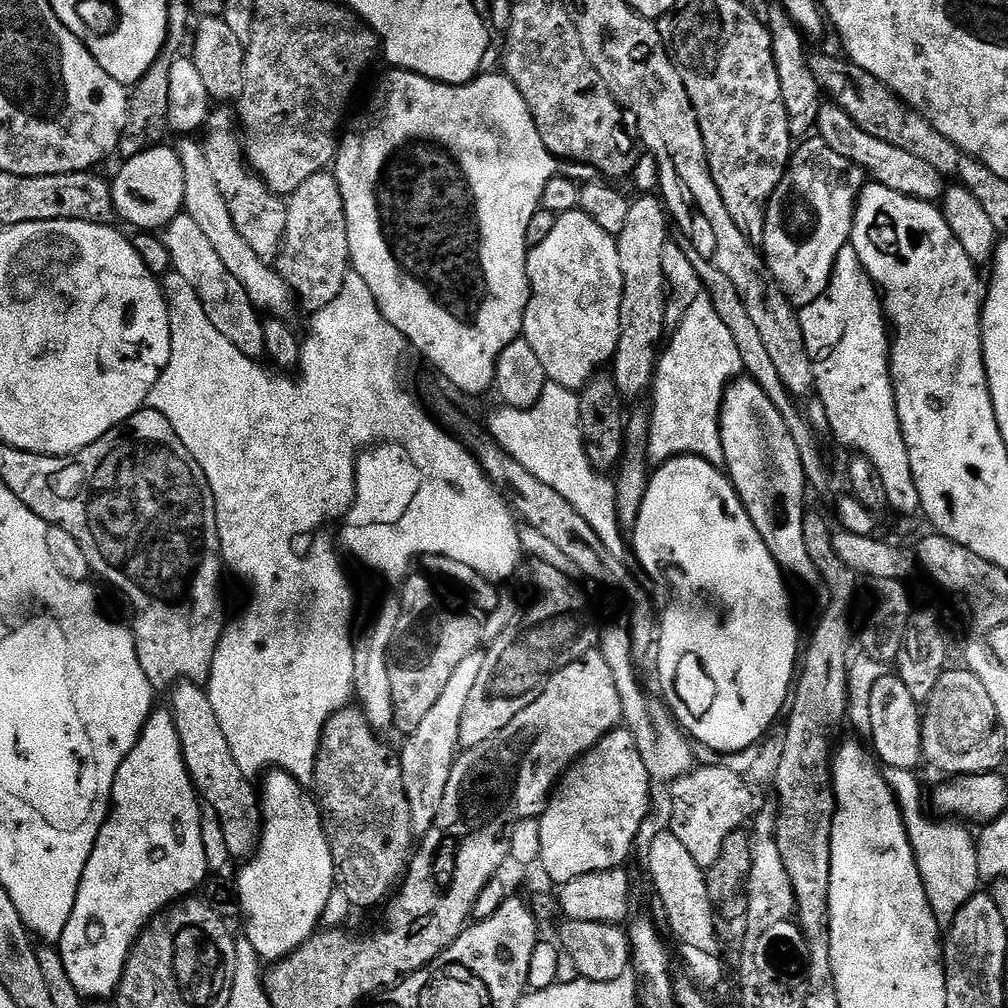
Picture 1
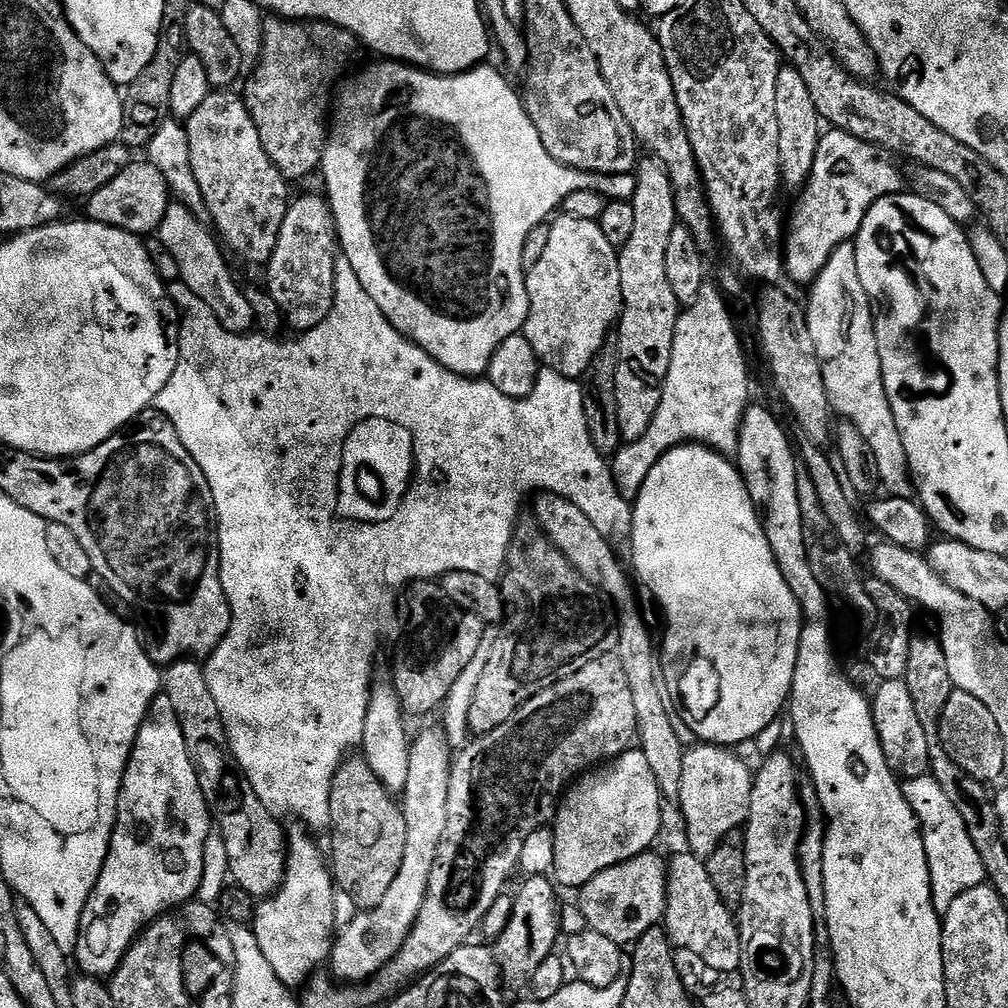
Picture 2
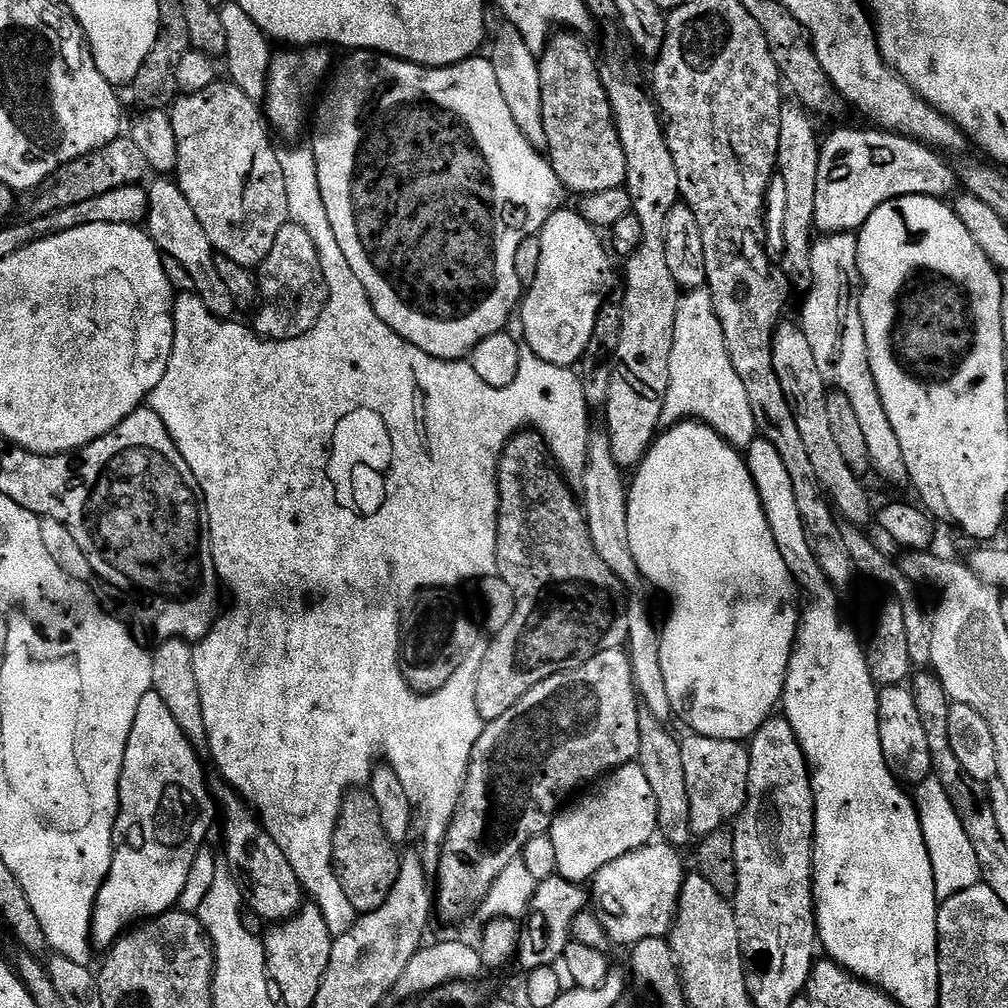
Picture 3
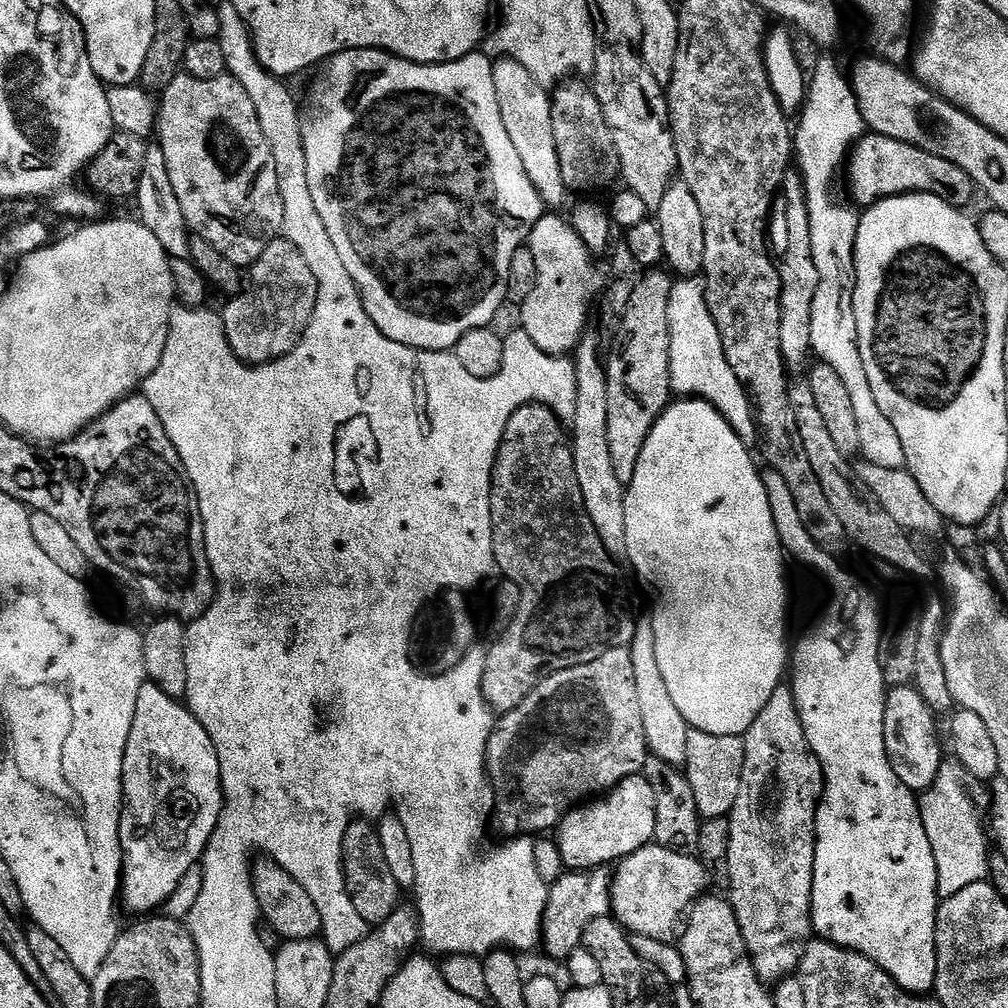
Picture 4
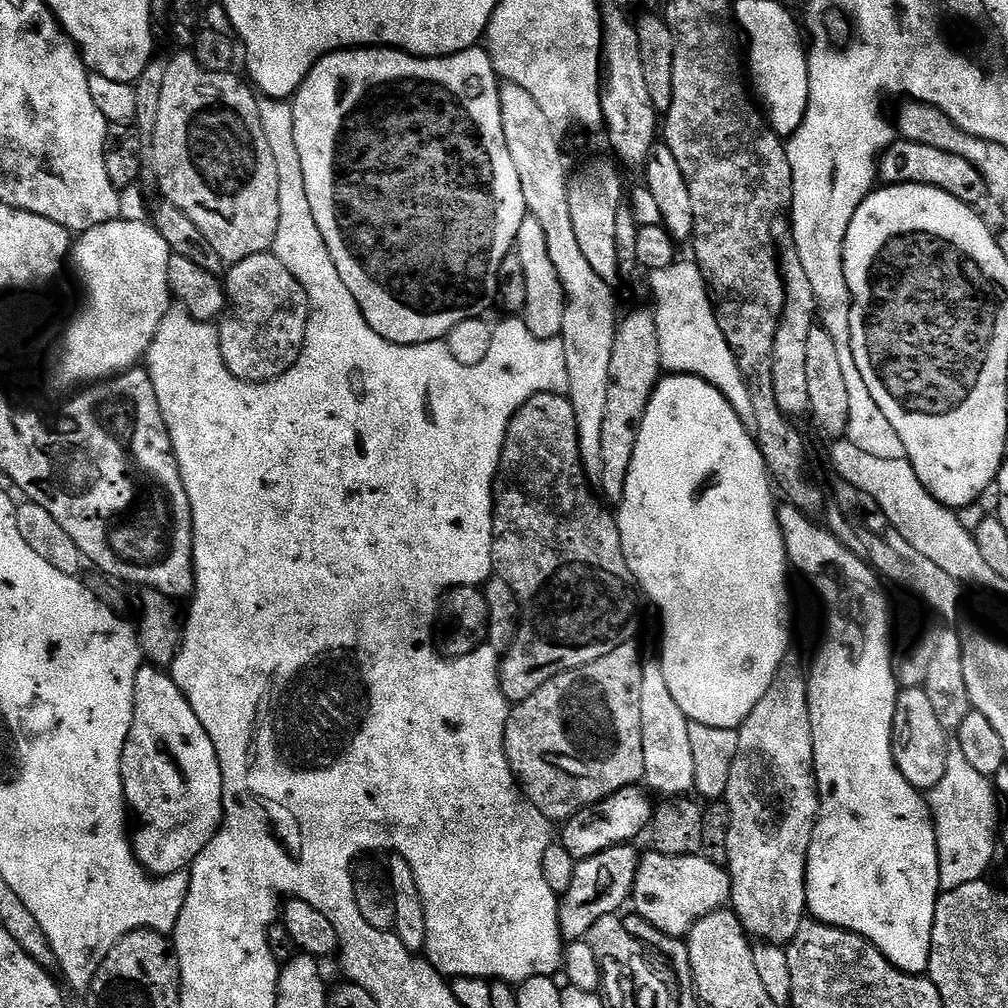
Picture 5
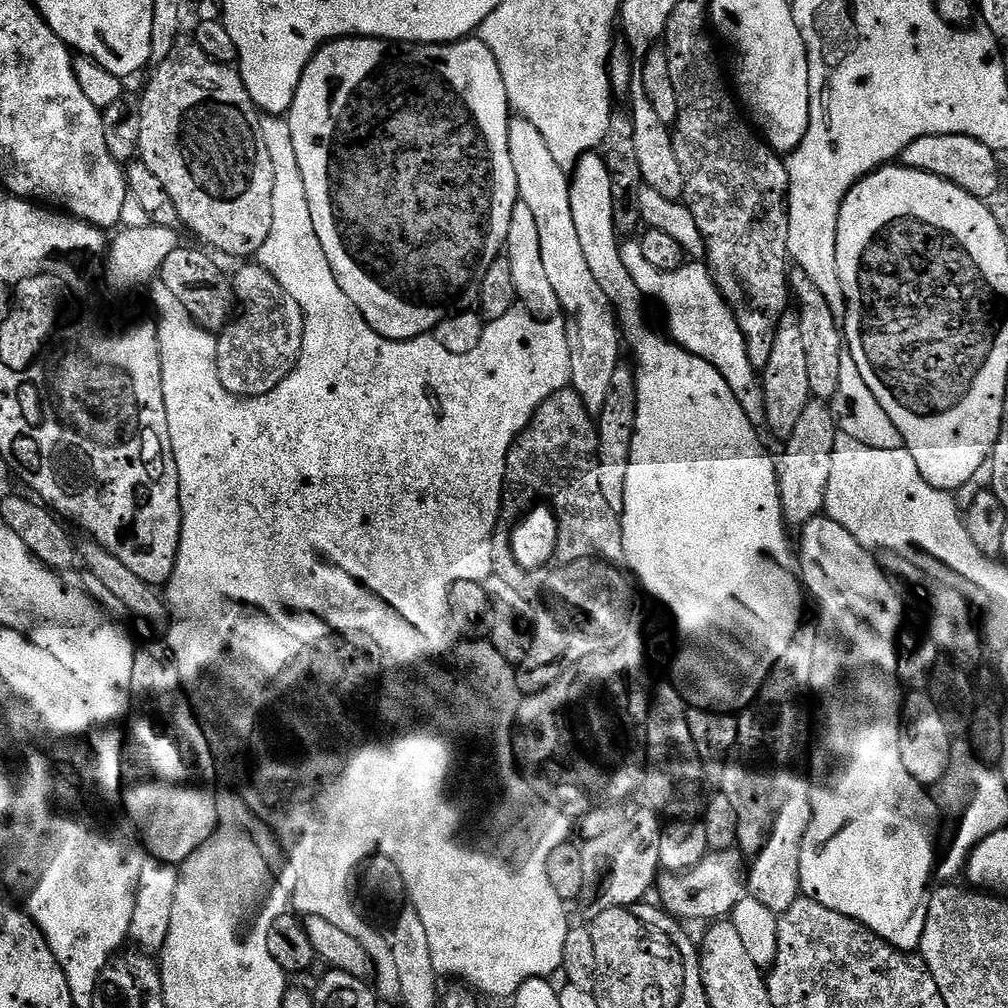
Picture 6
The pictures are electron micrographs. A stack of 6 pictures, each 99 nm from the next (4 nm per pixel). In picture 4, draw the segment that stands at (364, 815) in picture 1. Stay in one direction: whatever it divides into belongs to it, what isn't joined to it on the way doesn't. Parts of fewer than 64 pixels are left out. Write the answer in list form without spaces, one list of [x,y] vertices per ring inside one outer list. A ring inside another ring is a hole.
[[[367,819],[353,820],[352,825],[346,830],[344,881],[350,894],[350,902],[354,902],[354,910],[362,914],[369,926],[386,922],[386,918],[390,918],[390,914],[394,914],[394,910],[401,907],[402,889],[398,882],[394,882],[394,873],[390,871],[390,865],[386,862],[377,825]]]

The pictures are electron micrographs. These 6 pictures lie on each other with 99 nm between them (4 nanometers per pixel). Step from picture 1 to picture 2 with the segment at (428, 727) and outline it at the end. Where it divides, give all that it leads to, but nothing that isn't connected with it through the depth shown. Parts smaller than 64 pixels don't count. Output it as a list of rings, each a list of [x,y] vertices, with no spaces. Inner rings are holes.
[[[424,732],[411,741],[408,749],[410,774],[406,778],[406,790],[402,794],[404,821],[406,822],[406,850],[402,853],[402,867],[394,877],[390,891],[382,897],[378,906],[357,911],[350,923],[335,933],[330,957],[331,975],[348,986],[367,982],[392,961],[402,950],[406,938],[412,933],[418,910],[426,898],[430,886],[430,874],[434,870],[434,858],[438,858],[438,846],[446,830],[448,791],[452,765],[448,756],[449,741],[436,732]]]

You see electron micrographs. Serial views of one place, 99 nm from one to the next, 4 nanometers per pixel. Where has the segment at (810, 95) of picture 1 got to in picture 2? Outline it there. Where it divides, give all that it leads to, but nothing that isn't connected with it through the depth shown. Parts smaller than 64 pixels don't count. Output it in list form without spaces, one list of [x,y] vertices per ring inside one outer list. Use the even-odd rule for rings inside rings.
[[[790,66],[781,67],[778,74],[778,86],[774,86],[774,107],[778,114],[780,179],[785,185],[800,190],[808,183],[812,173],[822,135],[822,121],[814,106],[814,98],[810,98],[810,90],[806,90],[806,82],[802,82],[802,78]]]

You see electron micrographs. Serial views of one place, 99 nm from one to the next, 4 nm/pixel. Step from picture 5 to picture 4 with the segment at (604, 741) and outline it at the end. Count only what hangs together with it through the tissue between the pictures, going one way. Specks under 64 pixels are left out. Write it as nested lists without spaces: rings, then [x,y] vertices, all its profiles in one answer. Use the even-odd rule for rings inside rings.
[[[631,647],[606,650],[606,654],[602,654],[602,658],[594,658],[594,662],[586,662],[582,666],[570,666],[566,670],[558,670],[554,674],[545,676],[517,708],[503,713],[495,721],[492,737],[488,743],[488,775],[496,790],[495,823],[500,823],[504,828],[517,828],[520,831],[517,833],[520,834],[547,833],[544,832],[547,828],[555,829],[569,812],[577,806],[583,805],[589,798],[596,798],[607,793],[624,779],[641,775],[649,755],[646,730],[642,726],[642,709],[638,703],[638,682],[634,678],[634,658]]]

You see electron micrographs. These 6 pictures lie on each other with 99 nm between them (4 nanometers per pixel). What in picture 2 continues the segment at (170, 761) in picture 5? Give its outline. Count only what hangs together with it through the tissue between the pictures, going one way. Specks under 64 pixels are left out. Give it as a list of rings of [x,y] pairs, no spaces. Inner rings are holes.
[[[157,698],[152,701],[151,708],[148,709],[147,716],[144,717],[144,721],[142,722],[142,726],[138,730],[138,734],[136,735],[136,741],[134,742],[134,746],[132,747],[132,753],[130,754],[130,758],[128,759],[128,765],[126,766],[126,770],[124,771],[124,780],[120,783],[120,801],[118,802],[118,806],[116,807],[116,825],[114,826],[114,830],[112,831],[112,841],[110,842],[110,846],[108,847],[108,857],[106,858],[106,862],[102,866],[102,874],[98,878],[98,882],[94,886],[94,890],[90,894],[90,898],[86,902],[86,906],[84,907],[84,913],[82,914],[82,922],[80,923],[80,936],[74,942],[74,948],[76,948],[76,956],[74,952],[74,960],[80,963],[79,971],[83,973],[85,976],[94,976],[97,978],[108,978],[111,977],[112,973],[116,971],[117,968],[120,967],[122,961],[124,961],[124,956],[128,953],[129,948],[132,946],[133,940],[136,939],[137,936],[140,935],[141,932],[144,931],[145,928],[148,927],[149,924],[152,924],[156,920],[160,919],[161,916],[171,913],[173,910],[189,903],[199,893],[200,891],[200,882],[202,876],[202,862],[204,861],[204,847],[206,846],[206,838],[214,831],[214,821],[212,818],[212,811],[208,808],[208,803],[206,802],[206,798],[202,794],[202,786],[198,786],[198,774],[194,774],[194,766],[190,762],[190,754],[186,750],[186,738],[182,738],[182,726],[178,722],[178,718],[174,714],[174,710],[170,706],[170,702],[163,698]]]

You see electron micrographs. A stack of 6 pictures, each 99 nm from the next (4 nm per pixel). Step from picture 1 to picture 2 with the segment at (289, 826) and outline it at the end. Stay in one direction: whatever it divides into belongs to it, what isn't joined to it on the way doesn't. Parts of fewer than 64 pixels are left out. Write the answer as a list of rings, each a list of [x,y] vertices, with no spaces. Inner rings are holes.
[[[296,836],[287,841],[284,880],[274,895],[261,899],[255,905],[255,917],[251,921],[252,933],[258,938],[260,958],[270,962],[270,970],[284,984],[285,989],[296,990],[308,983],[320,963],[332,954],[334,929],[337,927],[334,914],[334,898],[338,889],[332,879],[329,861],[320,853],[320,848],[312,840]]]

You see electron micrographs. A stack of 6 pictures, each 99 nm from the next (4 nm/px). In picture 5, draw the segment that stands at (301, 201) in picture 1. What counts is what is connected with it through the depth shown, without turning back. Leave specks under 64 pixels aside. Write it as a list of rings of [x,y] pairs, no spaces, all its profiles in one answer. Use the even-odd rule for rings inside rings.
[[[271,251],[254,254],[227,269],[226,300],[226,311],[219,321],[218,331],[222,358],[230,374],[234,374],[239,380],[249,380],[251,384],[263,384],[264,381],[278,378],[283,372],[290,370],[300,357],[310,311],[308,295],[298,278],[294,278],[294,274]]]

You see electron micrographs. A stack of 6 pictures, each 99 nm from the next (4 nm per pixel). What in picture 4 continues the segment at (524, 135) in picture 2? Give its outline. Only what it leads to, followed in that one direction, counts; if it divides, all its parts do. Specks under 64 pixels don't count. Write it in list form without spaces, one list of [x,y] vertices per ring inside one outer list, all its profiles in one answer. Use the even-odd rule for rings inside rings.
[[[351,48],[345,52],[339,52],[323,65],[320,77],[316,80],[316,85],[312,88],[312,93],[308,96],[308,108],[302,112],[302,127],[304,129],[304,149],[306,150],[306,178],[310,178],[310,194],[314,197],[314,207],[318,209],[318,214],[322,214],[322,222],[330,233],[330,239],[338,249],[338,254],[342,257],[342,262],[346,266],[346,271],[350,273],[350,278],[354,278],[356,289],[360,291],[360,298],[364,302],[366,314],[394,342],[402,346],[411,348],[421,348],[427,352],[448,352],[455,349],[456,344],[465,336],[470,334],[470,330],[487,328],[493,323],[492,319],[500,312],[500,307],[508,300],[508,287],[510,286],[510,262],[514,262],[514,254],[520,248],[525,247],[526,241],[531,237],[534,226],[546,214],[546,205],[534,182],[530,180],[526,172],[526,166],[522,166],[522,158],[518,158],[518,150],[514,150],[514,142],[510,142],[510,134],[506,134],[506,126],[502,123],[502,114],[498,110],[498,90],[494,90],[494,70],[493,61],[480,56],[479,51],[471,52],[461,60],[455,60],[449,64],[415,64],[409,60],[403,60],[400,56],[395,56],[393,52],[384,52],[380,48]]]

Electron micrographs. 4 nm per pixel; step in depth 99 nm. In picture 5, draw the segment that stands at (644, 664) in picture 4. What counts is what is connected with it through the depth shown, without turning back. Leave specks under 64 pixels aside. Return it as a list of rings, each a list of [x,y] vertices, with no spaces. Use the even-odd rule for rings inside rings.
[[[659,662],[645,663],[642,674],[642,750],[644,751],[644,780],[664,798],[684,798],[696,787],[694,778],[694,749],[690,746],[690,722],[686,714],[674,702],[670,686],[666,686],[666,674]]]

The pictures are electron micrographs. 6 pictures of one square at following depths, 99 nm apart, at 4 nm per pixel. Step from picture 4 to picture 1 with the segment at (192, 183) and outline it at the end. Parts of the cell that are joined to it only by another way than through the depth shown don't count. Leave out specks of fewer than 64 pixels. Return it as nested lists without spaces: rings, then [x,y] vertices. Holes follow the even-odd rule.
[[[217,107],[207,120],[206,131],[202,136],[206,162],[210,162],[210,174],[214,174],[214,182],[226,198],[226,206],[230,210],[230,218],[234,218],[234,226],[238,226],[238,234],[250,242],[254,254],[258,254],[262,262],[275,265],[281,255],[286,234],[288,205],[252,171],[246,159],[237,117],[235,120],[228,112],[231,111],[227,107]]]

